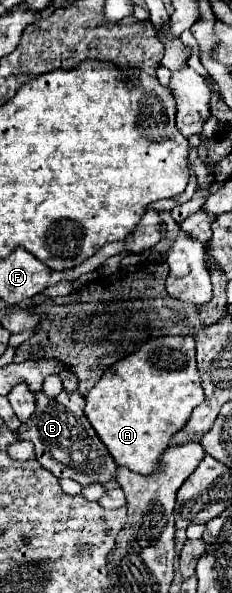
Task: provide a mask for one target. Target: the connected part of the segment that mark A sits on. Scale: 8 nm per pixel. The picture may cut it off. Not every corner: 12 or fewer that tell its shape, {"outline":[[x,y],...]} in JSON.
{"outline":[[191,335],[119,359],[85,397],[113,459],[153,471],[205,399]]}

